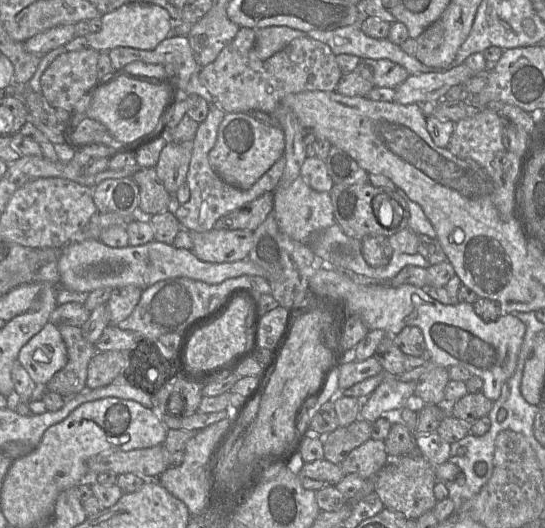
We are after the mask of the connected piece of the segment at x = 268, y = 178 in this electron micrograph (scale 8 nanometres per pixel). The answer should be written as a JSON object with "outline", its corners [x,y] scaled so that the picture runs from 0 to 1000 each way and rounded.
{"outline":[[[363,123],[361,133],[350,142],[338,174],[341,180],[360,178],[374,186],[385,199],[385,210],[378,227],[365,235],[360,258],[354,265],[352,297],[341,337],[341,345],[349,358],[349,377],[338,386],[327,386],[323,377],[319,377],[319,390],[314,394],[314,402],[319,403],[332,430],[345,438],[360,439],[376,439],[391,434],[394,420],[407,409],[429,400],[448,386],[462,383],[484,366],[503,364],[510,354],[510,347],[523,318],[523,297],[519,292],[455,360],[440,360],[428,354],[400,333],[383,309],[383,288],[396,271],[400,244],[415,214],[406,203],[394,197],[394,186],[374,163],[371,163],[365,152],[369,129],[371,127],[365,127]]]}

